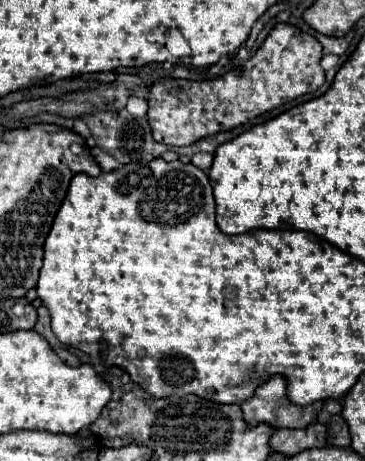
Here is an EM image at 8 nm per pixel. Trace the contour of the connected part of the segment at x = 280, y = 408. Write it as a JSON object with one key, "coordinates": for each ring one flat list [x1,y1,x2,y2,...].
{"coordinates":[[273,375,267,383,255,389,251,399,241,403,241,409,249,425,269,423,275,429,299,429,317,419,319,411,323,409,323,401,305,407,291,403,287,397,287,379,283,375]]}

